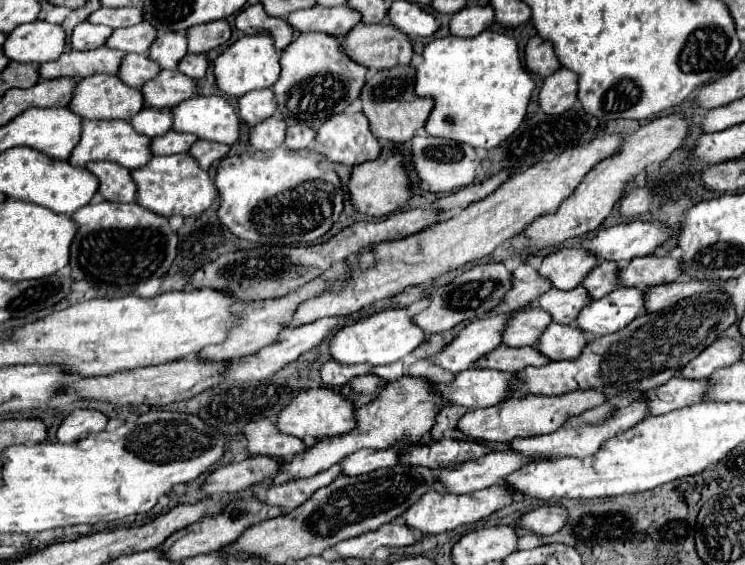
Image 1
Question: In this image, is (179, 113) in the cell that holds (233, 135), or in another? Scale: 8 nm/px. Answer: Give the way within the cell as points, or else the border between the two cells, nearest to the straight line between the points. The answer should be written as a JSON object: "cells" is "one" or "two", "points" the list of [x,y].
{"cells":"one","points":[[230,122],[199,123]]}

